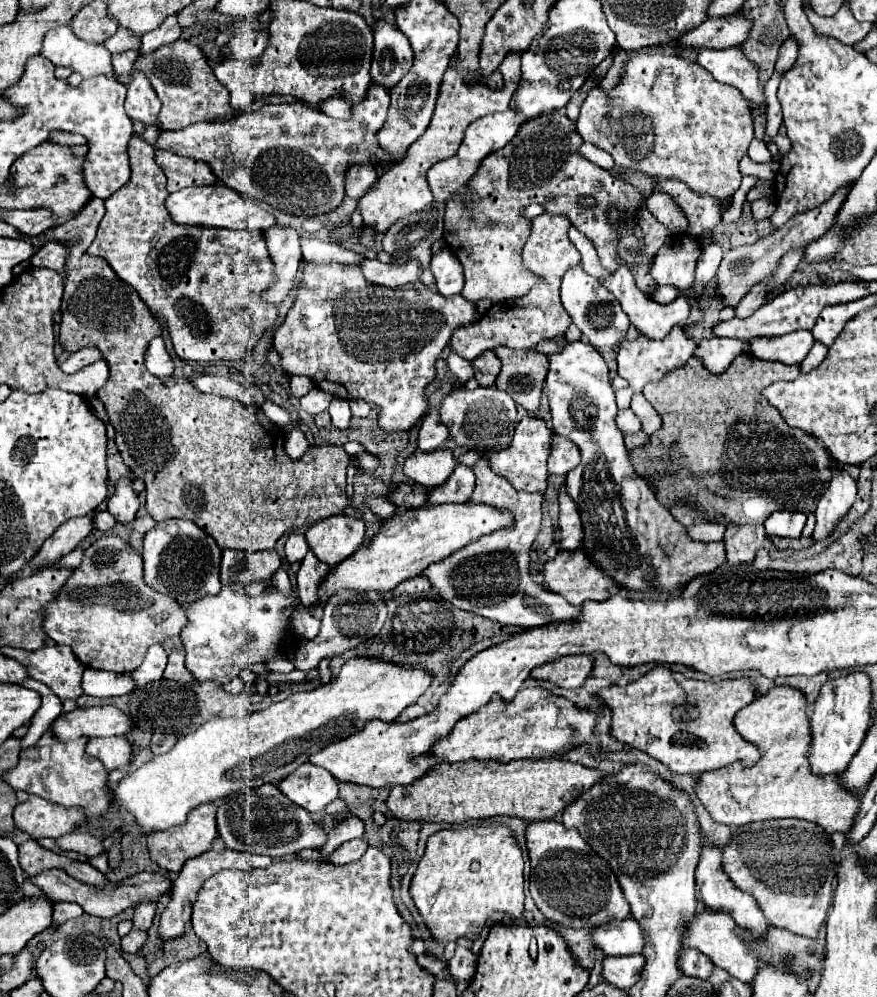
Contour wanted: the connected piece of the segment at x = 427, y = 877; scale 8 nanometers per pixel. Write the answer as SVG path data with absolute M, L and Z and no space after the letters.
M472 825L464 829L440 829L434 835L430 835L426 843L426 851L412 877L410 895L424 923L428 925L430 933L438 943L458 941L460 937L468 937L474 941L482 933L484 923L488 921L492 911L504 911L510 913L514 919L520 919L524 909L522 871L524 871L522 849L508 825L500 825L496 831L474 831Z

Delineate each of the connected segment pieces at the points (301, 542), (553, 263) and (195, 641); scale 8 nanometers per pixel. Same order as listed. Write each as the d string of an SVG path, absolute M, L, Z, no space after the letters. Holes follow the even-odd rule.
M290 533L288 539L286 539L286 559L288 559L288 563L302 561L306 551L308 551L306 537L302 533Z
M542 213L532 221L532 231L522 251L522 263L530 273L538 277L538 283L530 289L528 295L510 303L510 309L506 309L506 303L496 303L482 315L478 323L454 329L452 339L450 339L454 353L472 361L480 353L494 349L498 345L530 351L536 345L540 345L542 341L548 341L548 339L558 341L564 337L572 321L566 309L562 309L558 289L560 289L560 281L564 273L580 263L580 253L578 249L574 249L574 245L568 239L570 225L572 223L566 217L558 217L550 213Z
M230 583L222 585L220 593L204 595L202 599L190 603L186 615L188 625L182 629L182 641L186 649L186 667L198 679L210 679L218 683L228 683L232 677L238 677L242 669L252 663L260 663L274 655L278 643L288 639L290 631L282 623L280 609L296 603L296 595L290 593L262 593L258 597L250 597L246 593L246 585ZM252 637L252 647L242 649L240 645Z

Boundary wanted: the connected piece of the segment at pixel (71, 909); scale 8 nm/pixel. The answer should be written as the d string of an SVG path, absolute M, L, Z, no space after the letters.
M55 902L52 926L58 928L68 920L79 917L82 913L83 909L76 903Z

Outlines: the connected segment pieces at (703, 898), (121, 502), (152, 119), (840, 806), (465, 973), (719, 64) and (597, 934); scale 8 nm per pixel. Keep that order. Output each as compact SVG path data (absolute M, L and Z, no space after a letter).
M704 843L702 851L700 851L700 863L698 863L698 867L696 867L696 883L698 883L696 889L698 889L698 901L700 901L700 903L704 903L704 905L706 905L708 909L712 909L712 911L730 913L732 919L734 919L738 925L750 929L750 931L754 933L754 937L764 935L768 921L766 921L766 917L762 915L760 907L756 905L754 897L750 897L748 893L740 891L734 883L730 883L730 877L724 873L724 867L722 867L722 849L720 849L720 847L714 847L714 845Z
M132 475L130 477L120 477L114 495L108 499L108 511L116 517L120 523L130 523L136 517L136 511L140 507L138 493L132 489Z
M136 71L128 85L126 113L132 119L142 121L144 125L156 125L158 111L160 111L160 99L156 97L154 87L150 85L144 71Z
M772 687L736 713L734 727L746 741L760 747L762 759L750 767L734 763L698 777L698 797L714 821L738 827L752 821L796 817L812 821L828 833L848 833L852 829L852 821L860 809L858 795L840 785L840 775L814 775L810 769L808 751L812 731L806 705L800 689Z
M456 945L456 953L448 963L448 971L452 975L452 979L458 981L470 981L474 975L474 955L470 949Z
M728 47L728 49L700 49L696 59L704 69L708 69L716 81L734 85L742 91L742 95L764 107L764 83L760 81L760 67L752 63L740 47Z
M630 917L626 921L614 921L610 925L598 925L592 931L594 947L600 947L606 955L634 955L642 953L646 933L640 923Z

